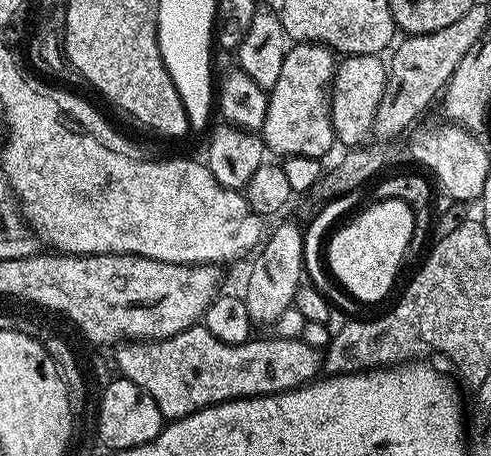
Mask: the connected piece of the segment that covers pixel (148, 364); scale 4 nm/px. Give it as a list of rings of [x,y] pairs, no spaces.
[[[196,324],[169,339],[157,341],[127,341],[116,347],[117,366],[120,377],[133,381],[158,405],[165,420],[176,420],[191,416],[196,410],[214,406],[220,402],[230,402],[236,398],[258,398],[268,394],[282,394],[308,386],[322,373],[322,351],[311,348],[300,337],[271,338],[250,337],[243,344],[227,344],[215,336],[203,324]]]

